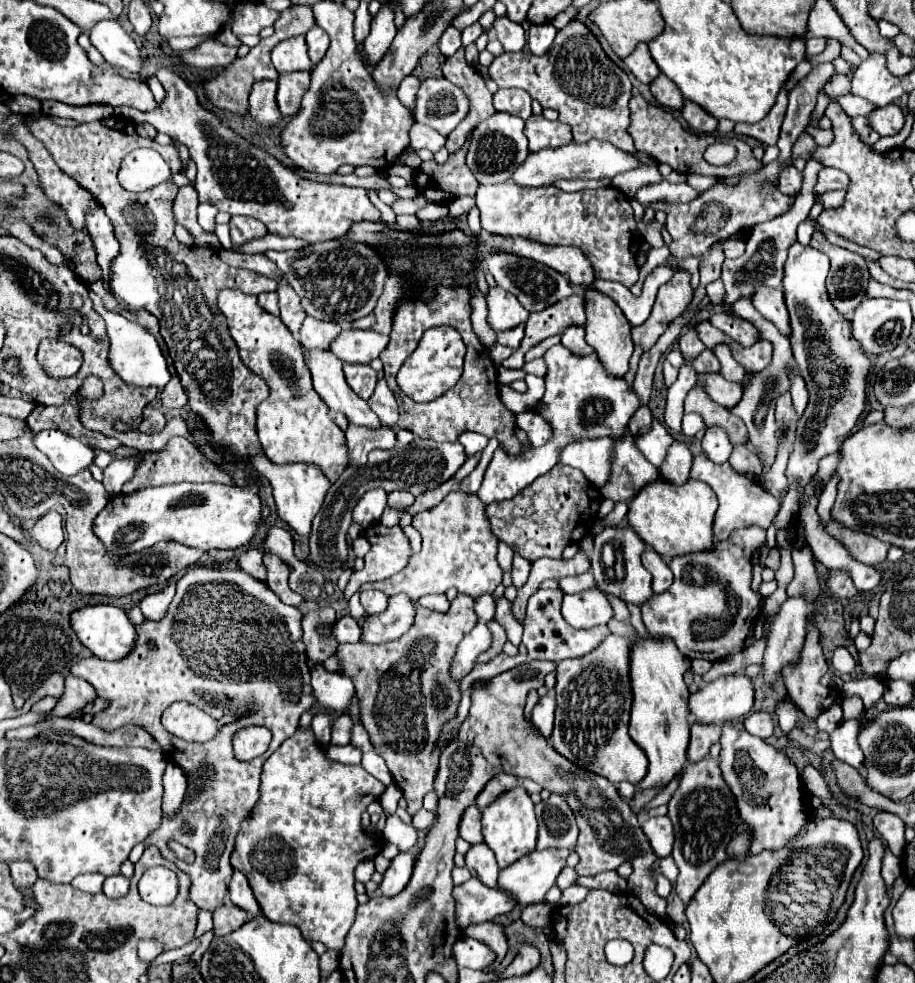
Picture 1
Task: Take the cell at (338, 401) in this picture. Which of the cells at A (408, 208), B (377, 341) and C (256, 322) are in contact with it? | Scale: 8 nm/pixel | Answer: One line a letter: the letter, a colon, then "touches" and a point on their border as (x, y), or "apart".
A: apart
B: touches (336, 356)
C: touches (312, 384)

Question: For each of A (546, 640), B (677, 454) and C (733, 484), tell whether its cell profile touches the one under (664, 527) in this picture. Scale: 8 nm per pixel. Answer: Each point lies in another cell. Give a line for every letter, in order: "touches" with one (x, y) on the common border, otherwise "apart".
A: apart
B: touches (674, 482)
C: touches (717, 502)

